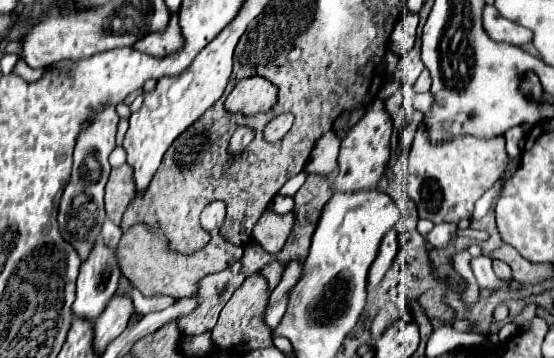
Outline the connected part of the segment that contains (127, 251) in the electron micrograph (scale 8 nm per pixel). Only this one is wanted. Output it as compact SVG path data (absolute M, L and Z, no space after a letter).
M136 224L128 231L123 232L122 241L118 245L118 263L122 275L134 283L144 295L170 295L174 299L192 295L198 279L210 273L224 271L226 267L234 265L243 256L244 247L228 245L219 233L213 232L210 243L196 251L194 255L176 255L166 251L166 241L162 235L150 231L144 224Z

